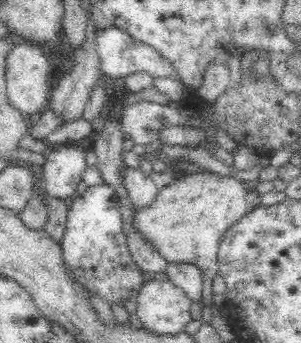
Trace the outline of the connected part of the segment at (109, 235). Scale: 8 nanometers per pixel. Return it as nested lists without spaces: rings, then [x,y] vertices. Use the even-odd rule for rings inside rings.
[[[103,181],[83,187],[79,196],[72,198],[61,248],[66,266],[73,277],[88,290],[89,297],[98,292],[110,303],[117,303],[118,300],[130,296],[138,297],[138,291],[146,279],[143,279],[142,270],[134,263],[129,252],[120,200],[108,183]]]

